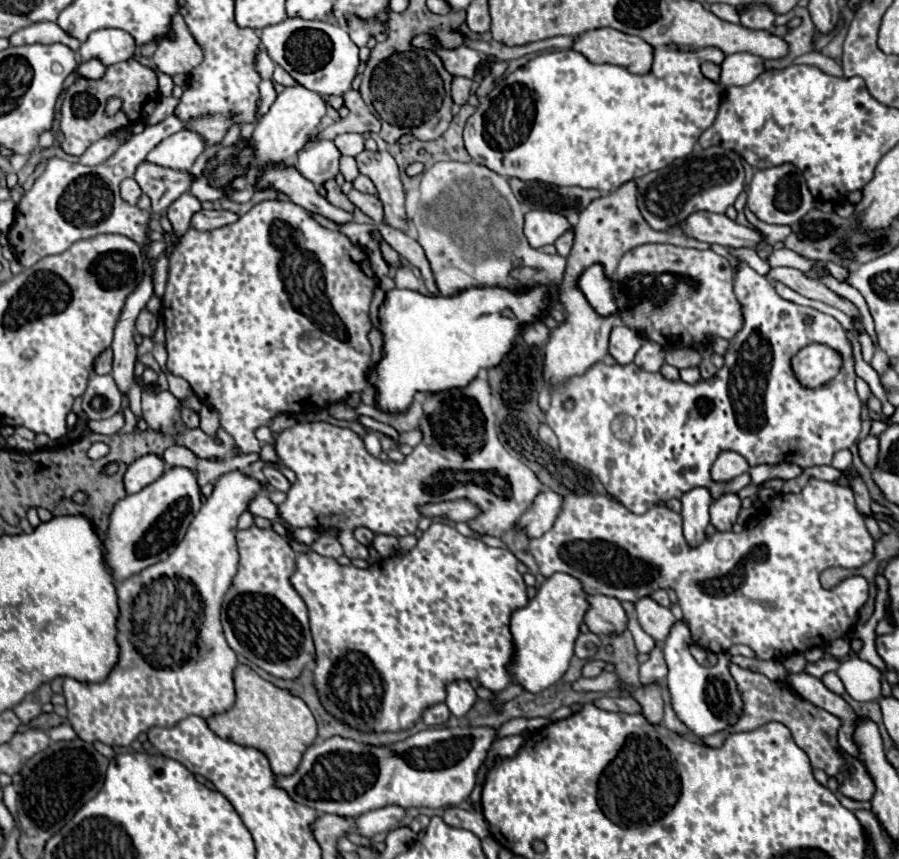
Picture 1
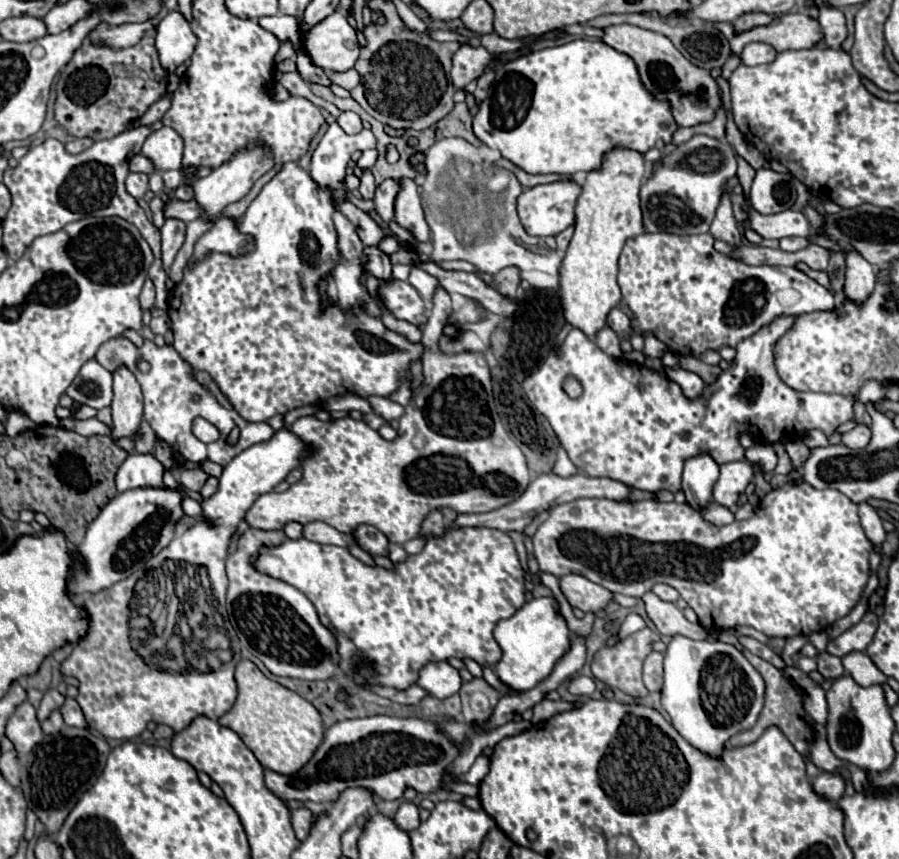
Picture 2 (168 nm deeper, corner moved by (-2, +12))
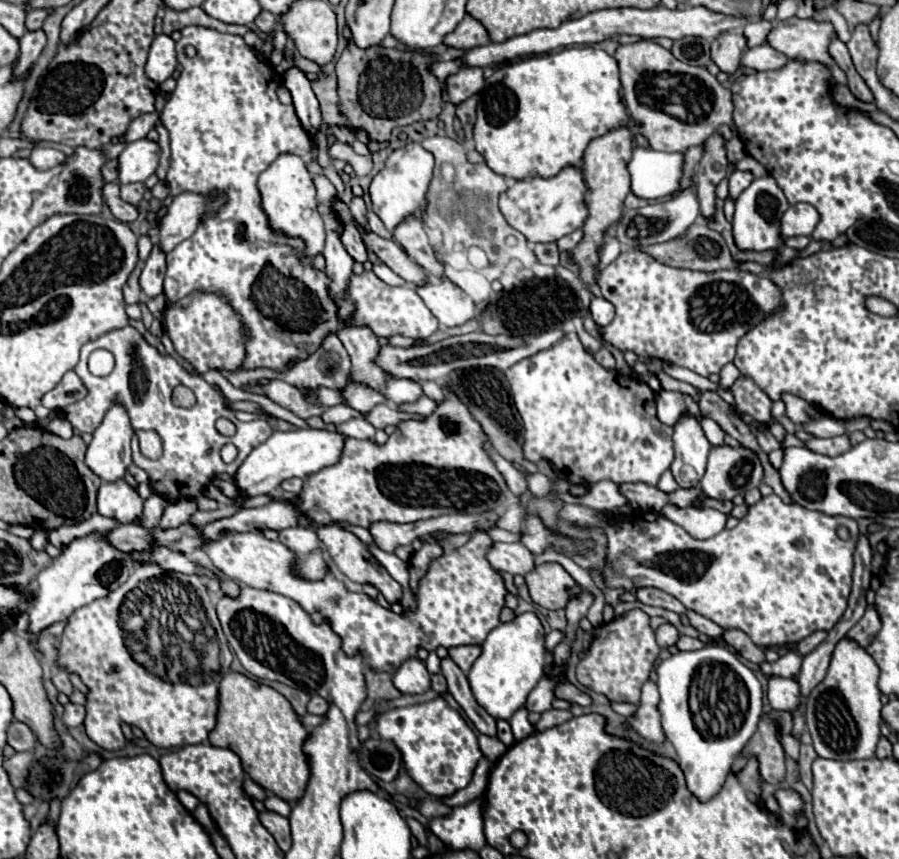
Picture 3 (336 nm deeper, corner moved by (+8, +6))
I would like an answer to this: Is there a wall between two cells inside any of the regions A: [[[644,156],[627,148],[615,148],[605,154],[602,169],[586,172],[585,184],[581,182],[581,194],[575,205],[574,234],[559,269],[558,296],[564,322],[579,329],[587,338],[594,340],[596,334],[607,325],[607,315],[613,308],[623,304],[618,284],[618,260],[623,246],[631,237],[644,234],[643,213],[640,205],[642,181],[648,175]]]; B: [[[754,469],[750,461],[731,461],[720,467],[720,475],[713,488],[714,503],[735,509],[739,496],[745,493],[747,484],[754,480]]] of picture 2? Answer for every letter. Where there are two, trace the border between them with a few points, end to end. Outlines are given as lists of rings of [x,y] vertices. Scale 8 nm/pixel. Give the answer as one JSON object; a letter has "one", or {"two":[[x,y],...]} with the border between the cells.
{"A":"one","B":"one"}

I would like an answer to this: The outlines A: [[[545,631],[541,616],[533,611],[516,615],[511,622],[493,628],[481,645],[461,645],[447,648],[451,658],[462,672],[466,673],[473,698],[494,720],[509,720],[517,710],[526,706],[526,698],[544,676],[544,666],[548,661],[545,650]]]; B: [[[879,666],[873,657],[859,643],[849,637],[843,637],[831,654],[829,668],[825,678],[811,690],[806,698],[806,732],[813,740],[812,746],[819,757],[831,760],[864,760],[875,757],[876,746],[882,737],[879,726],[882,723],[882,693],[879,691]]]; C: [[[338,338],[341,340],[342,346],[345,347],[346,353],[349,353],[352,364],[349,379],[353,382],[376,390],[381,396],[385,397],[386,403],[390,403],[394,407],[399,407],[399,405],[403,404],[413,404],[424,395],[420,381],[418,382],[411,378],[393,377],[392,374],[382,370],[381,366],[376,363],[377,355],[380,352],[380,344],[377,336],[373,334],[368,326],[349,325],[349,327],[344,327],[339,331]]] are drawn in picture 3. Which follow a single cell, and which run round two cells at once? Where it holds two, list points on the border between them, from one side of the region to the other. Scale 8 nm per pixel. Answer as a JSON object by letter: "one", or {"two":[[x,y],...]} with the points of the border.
{"A":{"two":[[480,645],[480,653],[472,662],[467,673]]},"B":"one","C":"one"}

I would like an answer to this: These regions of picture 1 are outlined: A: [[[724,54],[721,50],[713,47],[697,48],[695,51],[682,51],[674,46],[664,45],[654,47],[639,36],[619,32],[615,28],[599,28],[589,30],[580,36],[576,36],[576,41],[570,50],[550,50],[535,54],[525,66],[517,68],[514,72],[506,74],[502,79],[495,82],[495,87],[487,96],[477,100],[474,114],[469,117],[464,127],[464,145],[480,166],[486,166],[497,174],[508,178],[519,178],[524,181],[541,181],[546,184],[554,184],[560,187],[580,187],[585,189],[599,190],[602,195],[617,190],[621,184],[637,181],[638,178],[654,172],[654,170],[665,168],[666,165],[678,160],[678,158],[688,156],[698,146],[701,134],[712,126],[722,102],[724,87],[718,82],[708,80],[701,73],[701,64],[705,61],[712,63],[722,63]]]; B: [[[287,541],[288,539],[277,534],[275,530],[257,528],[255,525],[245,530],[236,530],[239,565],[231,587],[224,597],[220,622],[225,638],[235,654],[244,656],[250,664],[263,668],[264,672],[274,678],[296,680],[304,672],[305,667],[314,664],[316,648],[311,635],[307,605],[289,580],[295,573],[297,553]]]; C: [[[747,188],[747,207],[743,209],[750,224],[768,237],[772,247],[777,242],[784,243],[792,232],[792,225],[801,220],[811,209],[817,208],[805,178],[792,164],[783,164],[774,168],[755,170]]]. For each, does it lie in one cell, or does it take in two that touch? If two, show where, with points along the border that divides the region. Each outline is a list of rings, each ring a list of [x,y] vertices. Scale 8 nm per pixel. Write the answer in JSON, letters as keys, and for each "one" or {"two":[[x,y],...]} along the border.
{"A":{"two":[[655,48],[650,69],[643,74],[633,73],[615,63],[590,61],[572,49]]},"B":"one","C":{"two":[[747,207],[767,223],[791,225]]}}

